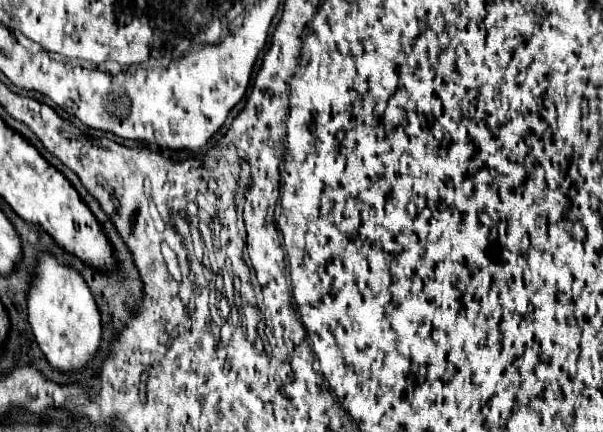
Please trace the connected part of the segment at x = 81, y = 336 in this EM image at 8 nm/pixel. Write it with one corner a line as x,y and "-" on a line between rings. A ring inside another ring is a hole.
43,253
39,257
37,277
33,281
33,287
29,289
27,305
31,329
51,369
65,375
85,371
91,365
91,361
99,355
103,325
101,313
83,277
75,269
57,263
53,255

